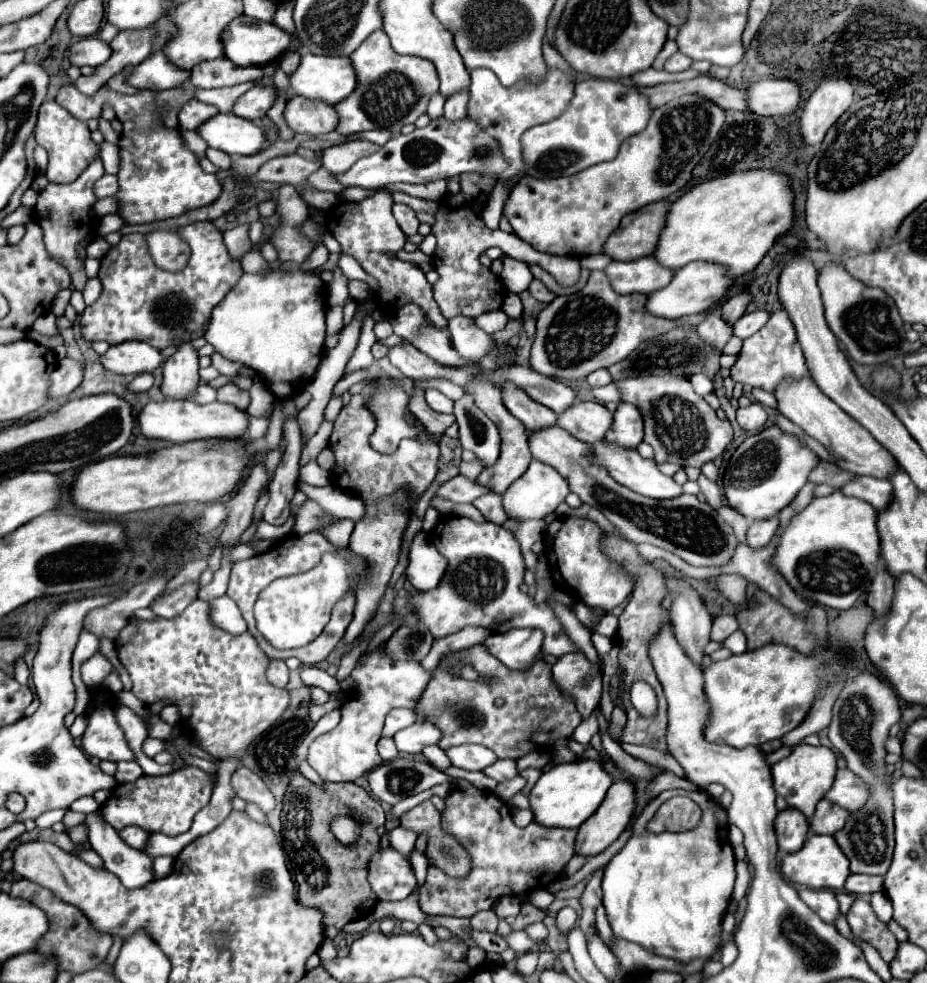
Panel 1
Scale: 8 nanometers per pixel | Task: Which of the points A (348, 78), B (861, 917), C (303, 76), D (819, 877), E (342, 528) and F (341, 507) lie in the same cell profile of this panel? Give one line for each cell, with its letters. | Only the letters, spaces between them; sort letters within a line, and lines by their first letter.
A C
B
D
E
F

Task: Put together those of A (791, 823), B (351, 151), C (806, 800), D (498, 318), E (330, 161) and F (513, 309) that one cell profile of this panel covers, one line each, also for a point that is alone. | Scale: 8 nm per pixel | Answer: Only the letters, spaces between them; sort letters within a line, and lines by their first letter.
A
B E
C
D
F

